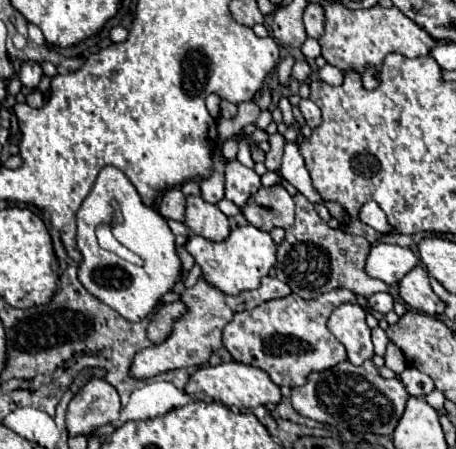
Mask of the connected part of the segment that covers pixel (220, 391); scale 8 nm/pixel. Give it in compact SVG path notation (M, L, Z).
M227 362L219 366L201 366L191 378L185 388L187 394L195 392L207 392L213 400L223 402L225 406L237 406L237 408L255 408L255 406L277 406L281 402L281 392L279 386L269 378L267 372L247 366L241 362Z

